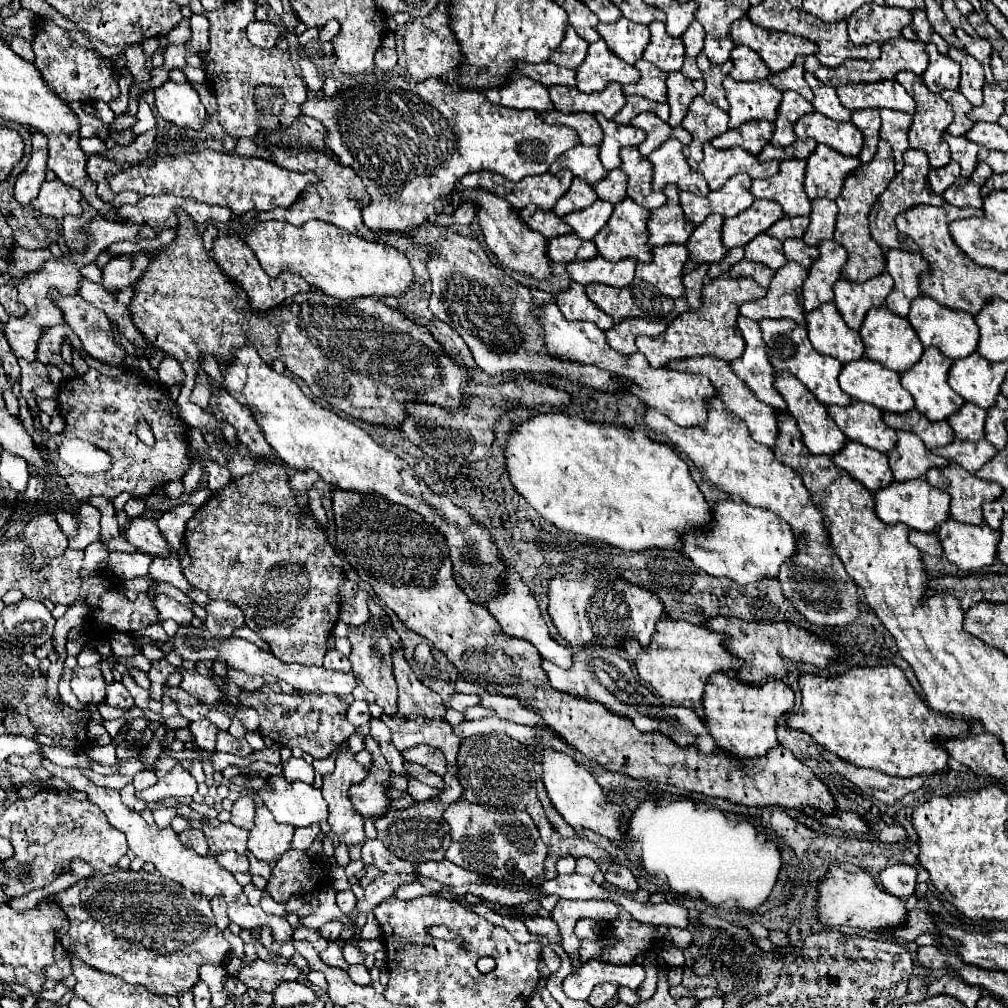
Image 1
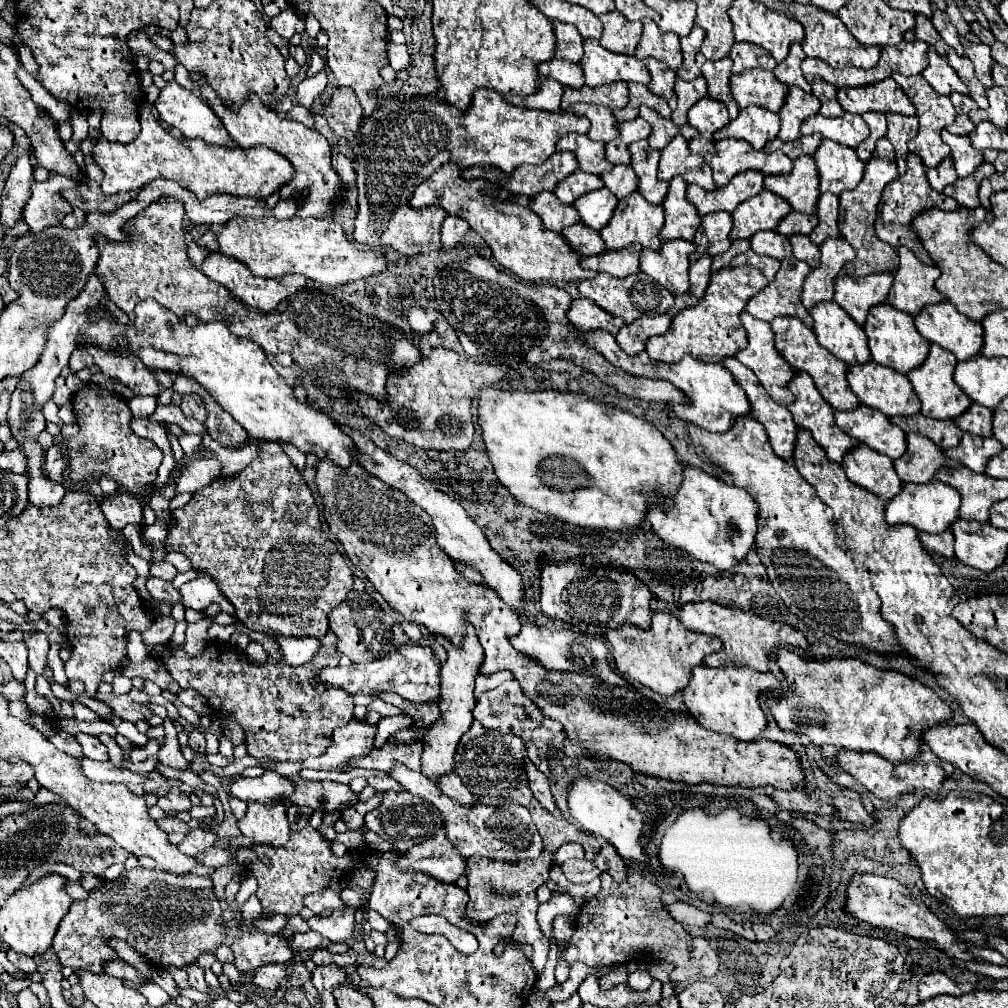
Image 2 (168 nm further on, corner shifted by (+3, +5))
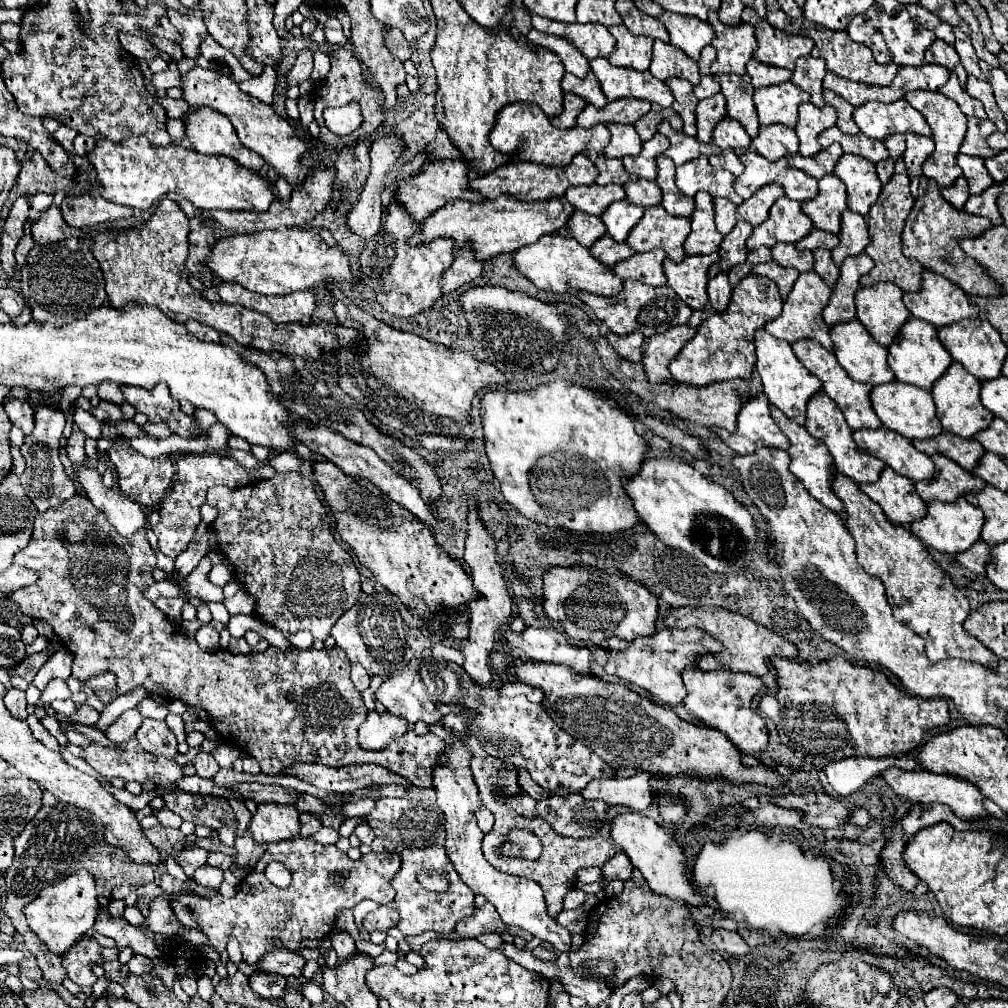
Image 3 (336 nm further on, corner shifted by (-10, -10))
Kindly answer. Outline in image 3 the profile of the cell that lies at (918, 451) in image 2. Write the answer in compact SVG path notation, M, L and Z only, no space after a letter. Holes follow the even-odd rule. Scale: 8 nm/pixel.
M941 454L931 456L931 460L935 462L933 478L921 480L915 484L917 494L925 502L933 502L933 500L953 502L967 492L981 492L985 488L985 480L981 480L975 474L969 474L959 464L955 464L953 460L941 456Z

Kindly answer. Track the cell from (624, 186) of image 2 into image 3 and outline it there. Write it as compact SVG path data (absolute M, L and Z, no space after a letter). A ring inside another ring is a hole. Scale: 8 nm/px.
M649 180L627 182L625 184L625 192L627 192L627 200L629 202L633 202L637 206L643 206L643 208L661 204L661 196L663 196L661 188L655 182L649 182Z

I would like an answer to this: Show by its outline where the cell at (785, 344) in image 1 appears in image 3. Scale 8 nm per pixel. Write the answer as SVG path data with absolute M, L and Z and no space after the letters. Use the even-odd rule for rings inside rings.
M799 340L797 344L793 344L795 356L799 358L799 362L811 372L815 374L821 382L823 382L823 390L825 394L841 408L847 424L851 426L851 430L861 430L861 428L881 428L881 420L877 418L877 414L871 408L871 384L861 384L855 382L847 376L847 372L843 370L843 366L837 362L835 354L821 348L821 344L817 344L815 340Z

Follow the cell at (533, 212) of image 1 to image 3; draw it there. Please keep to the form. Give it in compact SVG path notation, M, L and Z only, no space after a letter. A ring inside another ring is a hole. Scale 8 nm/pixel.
M577 210L571 220L567 222L567 226L561 230L561 236L565 238L575 238L579 244L591 248L601 236L607 234L607 228L603 224L603 220L599 216L587 214Z

